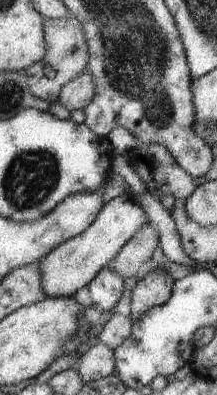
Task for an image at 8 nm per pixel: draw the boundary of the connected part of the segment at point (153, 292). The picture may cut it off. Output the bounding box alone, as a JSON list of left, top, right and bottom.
[129,266,174,321]

